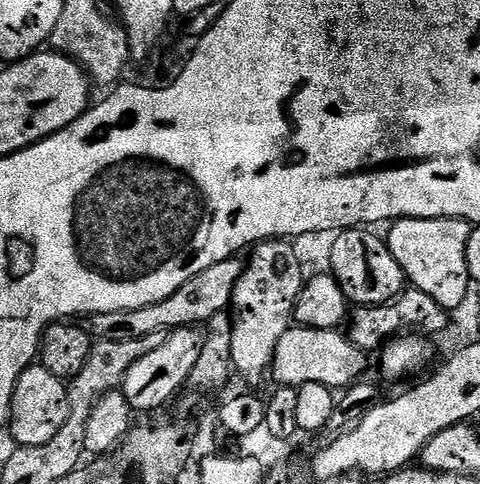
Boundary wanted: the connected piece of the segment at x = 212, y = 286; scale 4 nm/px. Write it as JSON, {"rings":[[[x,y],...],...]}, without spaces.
{"rings":[[[239,256],[226,259],[222,263],[214,263],[214,267],[206,267],[206,271],[182,283],[178,291],[174,291],[160,303],[154,303],[150,307],[138,307],[134,311],[106,311],[85,316],[82,321],[84,330],[92,336],[93,342],[133,341],[155,333],[203,326],[214,315],[225,312],[231,306],[232,291],[244,267],[245,262]]]}

